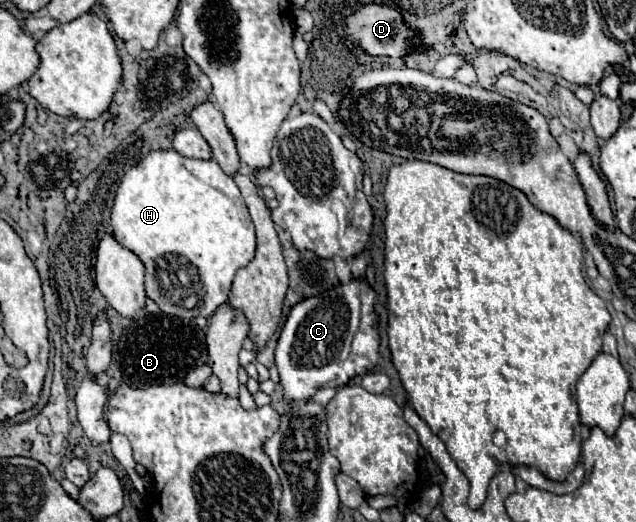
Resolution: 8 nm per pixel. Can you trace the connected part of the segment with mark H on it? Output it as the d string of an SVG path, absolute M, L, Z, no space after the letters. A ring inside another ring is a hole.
M174 149L150 151L138 165L128 169L116 191L110 225L114 229L114 239L136 253L146 265L148 297L158 303L160 311L186 319L198 315L210 317L214 309L228 299L234 273L246 267L256 253L254 225L234 179L226 175L216 161L188 159ZM180 273L190 275L192 283L188 287L182 285Z

